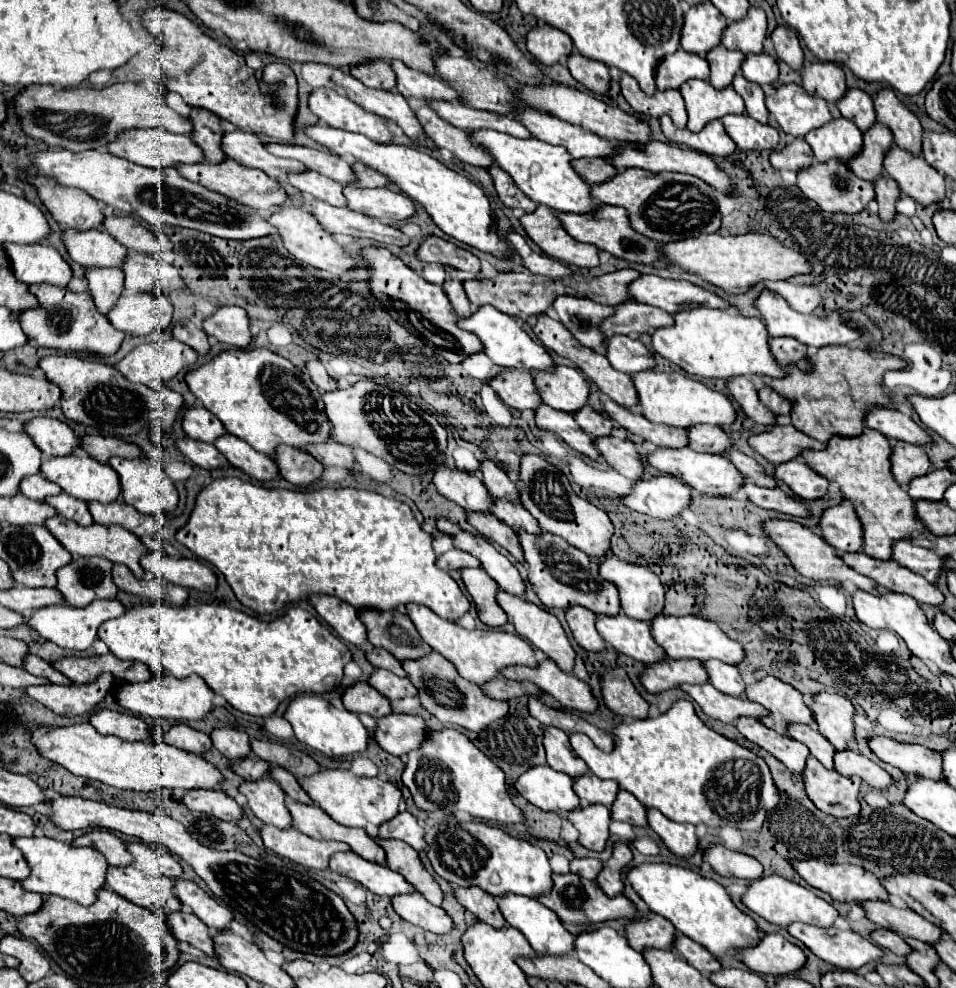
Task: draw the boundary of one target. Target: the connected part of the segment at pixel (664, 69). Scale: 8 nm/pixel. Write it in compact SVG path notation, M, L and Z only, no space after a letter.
M678 50L676 54L666 56L656 70L656 86L658 90L668 90L668 88L680 88L686 80L698 78L698 80L708 80L710 66L704 56L690 54L686 50Z

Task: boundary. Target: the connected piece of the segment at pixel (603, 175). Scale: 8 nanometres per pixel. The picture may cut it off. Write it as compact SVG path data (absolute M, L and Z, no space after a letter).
M600 158L572 160L572 168L580 174L580 178L584 178L584 182L590 182L590 184L604 182L616 174L616 168Z

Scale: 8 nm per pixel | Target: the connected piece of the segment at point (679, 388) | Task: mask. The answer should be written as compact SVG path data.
M646 370L632 374L632 384L638 392L638 404L642 408L644 418L650 422L664 422L670 426L692 426L692 424L712 424L724 426L732 424L736 418L736 408L728 400L726 394L710 390L698 380L692 380L680 372L658 372Z

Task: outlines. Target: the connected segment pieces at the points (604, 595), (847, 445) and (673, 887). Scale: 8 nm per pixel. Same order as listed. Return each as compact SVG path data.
M520 532L520 544L524 550L524 558L528 564L528 580L534 584L538 598L548 608L572 608L584 606L594 614L616 616L620 614L620 598L616 586L612 582L602 580L598 574L598 564L594 564L584 552L566 544L562 538L542 532L538 536Z
M864 428L856 438L830 438L824 450L802 450L800 458L822 478L836 482L842 496L852 502L864 528L864 554L888 560L894 540L910 538L914 530L924 532L914 514L914 500L898 486L890 472L890 442L884 434Z
M642 864L628 872L628 880L648 908L674 924L674 928L690 940L704 946L712 956L738 954L746 946L756 946L762 932L758 924L736 908L726 888L710 878L672 864Z

